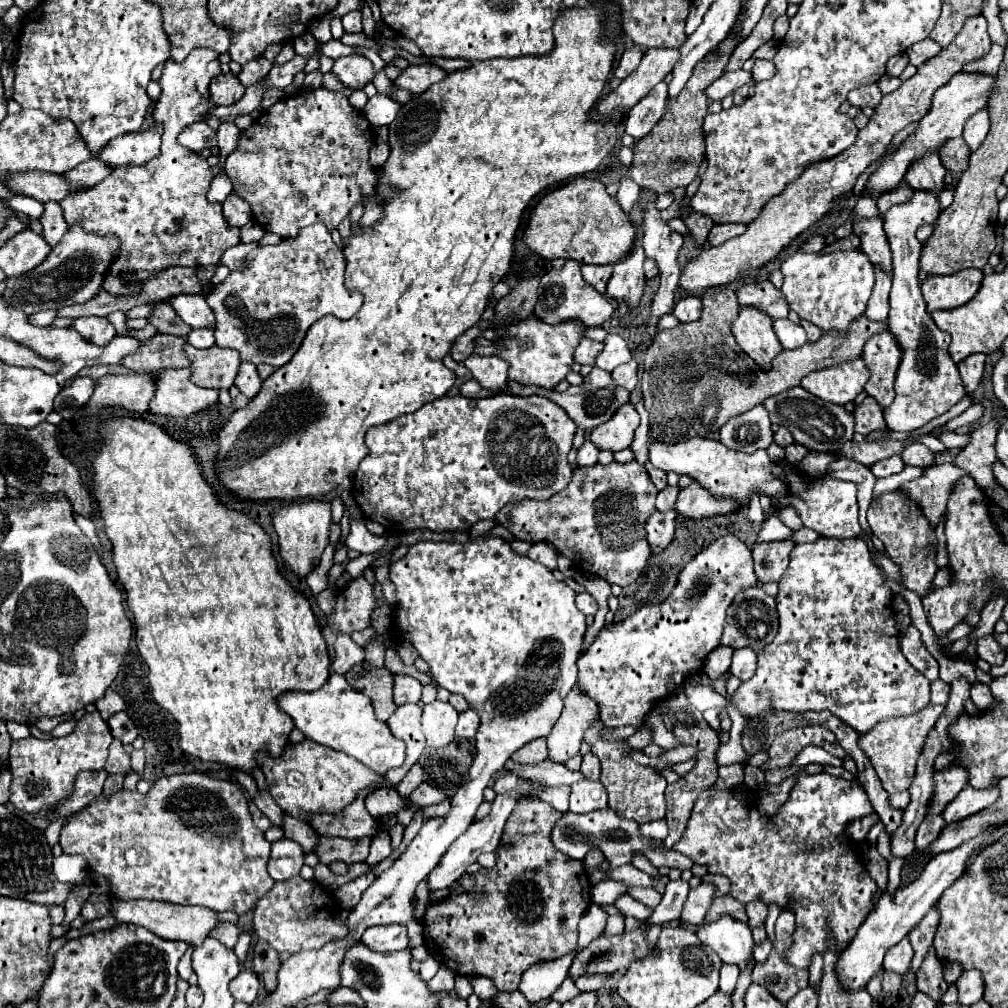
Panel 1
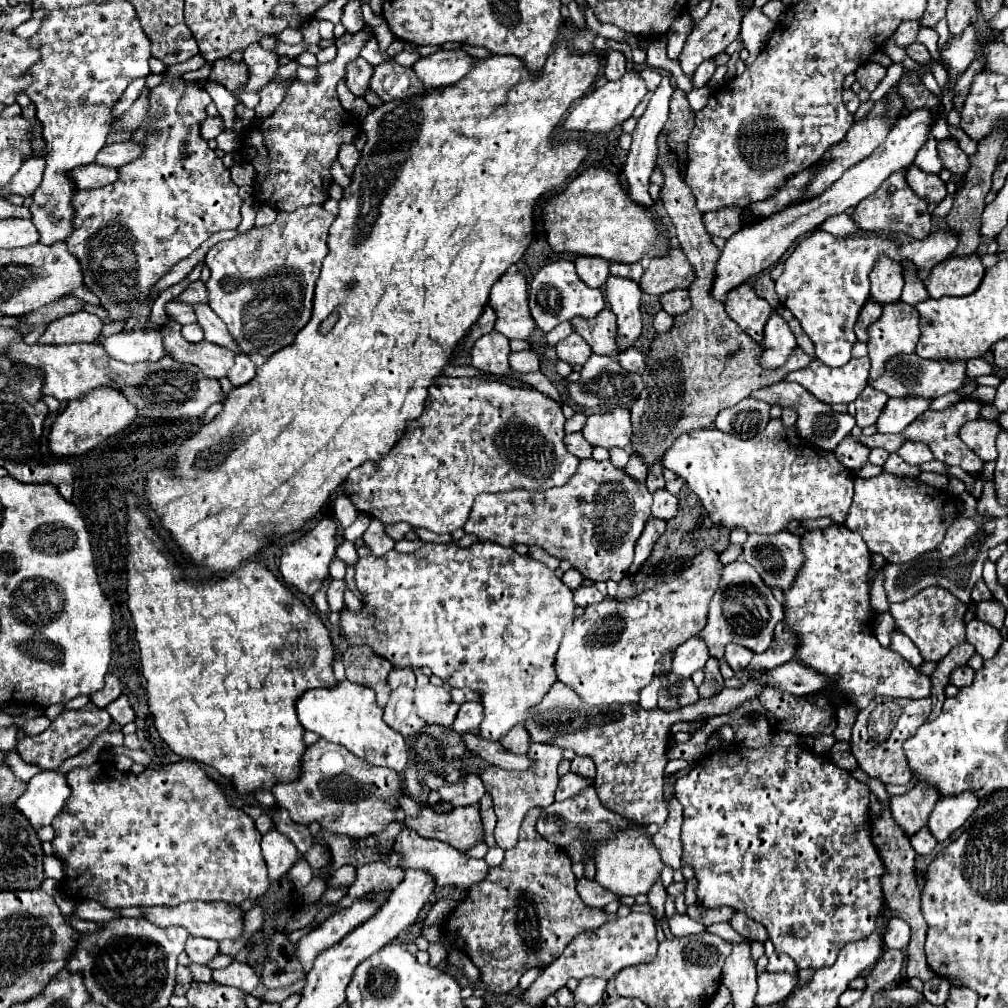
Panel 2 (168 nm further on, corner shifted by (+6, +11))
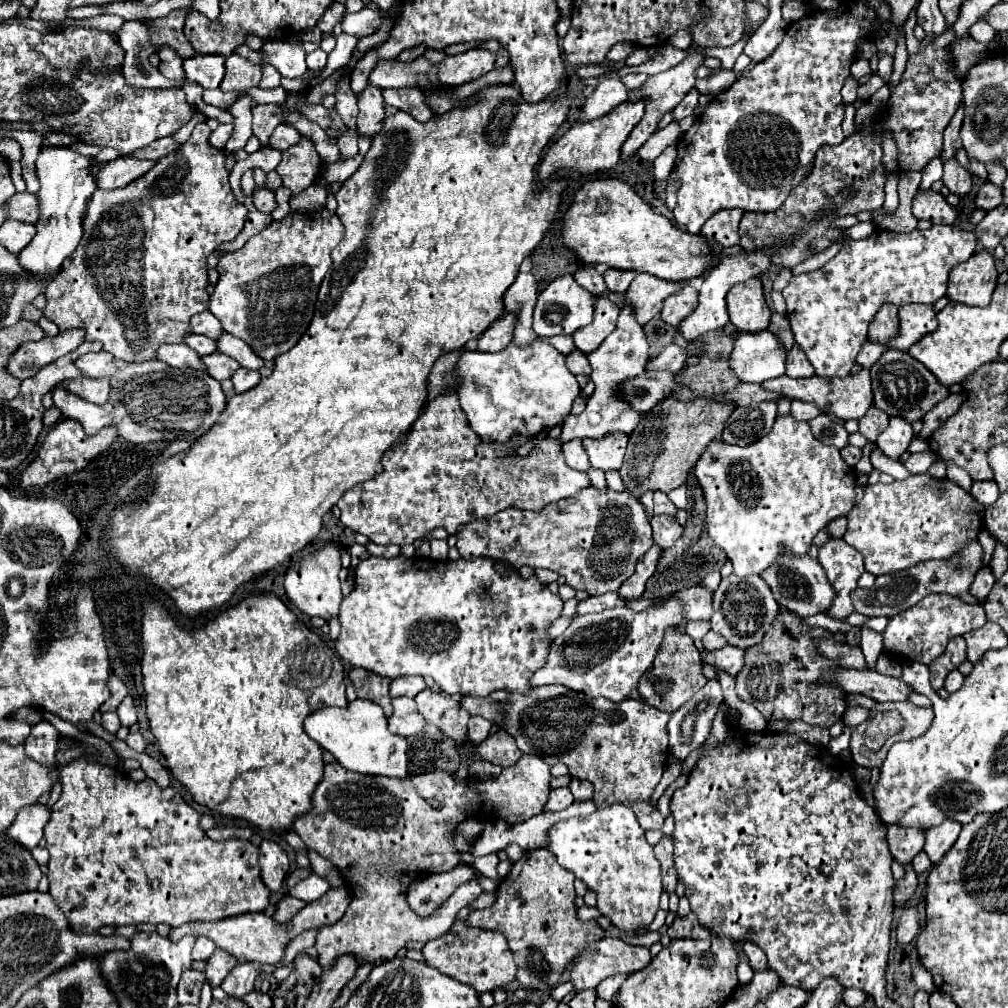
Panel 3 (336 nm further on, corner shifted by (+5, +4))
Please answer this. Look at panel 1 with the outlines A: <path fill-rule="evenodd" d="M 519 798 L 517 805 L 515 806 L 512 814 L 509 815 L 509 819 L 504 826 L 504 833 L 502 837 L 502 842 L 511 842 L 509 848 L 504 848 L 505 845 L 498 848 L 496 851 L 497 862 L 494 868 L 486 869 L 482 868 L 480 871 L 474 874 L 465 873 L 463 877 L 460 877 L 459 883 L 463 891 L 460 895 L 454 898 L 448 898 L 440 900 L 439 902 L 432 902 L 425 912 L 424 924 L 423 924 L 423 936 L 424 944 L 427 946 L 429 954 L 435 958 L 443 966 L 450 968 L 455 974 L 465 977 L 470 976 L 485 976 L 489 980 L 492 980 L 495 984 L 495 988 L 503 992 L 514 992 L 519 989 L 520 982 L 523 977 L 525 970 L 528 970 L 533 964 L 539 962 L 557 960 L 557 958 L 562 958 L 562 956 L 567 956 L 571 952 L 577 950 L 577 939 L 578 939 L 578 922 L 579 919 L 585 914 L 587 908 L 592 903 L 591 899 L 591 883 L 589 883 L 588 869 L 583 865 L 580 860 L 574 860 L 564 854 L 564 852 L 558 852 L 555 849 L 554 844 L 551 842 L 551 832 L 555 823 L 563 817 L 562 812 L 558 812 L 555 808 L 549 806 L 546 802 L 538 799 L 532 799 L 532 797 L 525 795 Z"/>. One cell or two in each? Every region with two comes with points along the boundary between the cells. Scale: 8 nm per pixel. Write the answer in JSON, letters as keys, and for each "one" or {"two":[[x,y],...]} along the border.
{"A":"one"}

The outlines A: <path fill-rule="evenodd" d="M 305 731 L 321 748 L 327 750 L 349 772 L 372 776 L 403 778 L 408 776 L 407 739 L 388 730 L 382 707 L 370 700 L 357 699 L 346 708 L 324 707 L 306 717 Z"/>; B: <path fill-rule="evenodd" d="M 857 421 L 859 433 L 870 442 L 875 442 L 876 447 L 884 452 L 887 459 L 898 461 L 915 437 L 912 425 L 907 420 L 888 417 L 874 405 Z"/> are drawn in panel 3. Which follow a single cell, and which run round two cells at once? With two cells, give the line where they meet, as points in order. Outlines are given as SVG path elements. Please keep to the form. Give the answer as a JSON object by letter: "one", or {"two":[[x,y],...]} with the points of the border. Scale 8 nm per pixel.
{"A":"one","B":{"two":[[889,417],[888,425],[877,436],[876,442]]}}

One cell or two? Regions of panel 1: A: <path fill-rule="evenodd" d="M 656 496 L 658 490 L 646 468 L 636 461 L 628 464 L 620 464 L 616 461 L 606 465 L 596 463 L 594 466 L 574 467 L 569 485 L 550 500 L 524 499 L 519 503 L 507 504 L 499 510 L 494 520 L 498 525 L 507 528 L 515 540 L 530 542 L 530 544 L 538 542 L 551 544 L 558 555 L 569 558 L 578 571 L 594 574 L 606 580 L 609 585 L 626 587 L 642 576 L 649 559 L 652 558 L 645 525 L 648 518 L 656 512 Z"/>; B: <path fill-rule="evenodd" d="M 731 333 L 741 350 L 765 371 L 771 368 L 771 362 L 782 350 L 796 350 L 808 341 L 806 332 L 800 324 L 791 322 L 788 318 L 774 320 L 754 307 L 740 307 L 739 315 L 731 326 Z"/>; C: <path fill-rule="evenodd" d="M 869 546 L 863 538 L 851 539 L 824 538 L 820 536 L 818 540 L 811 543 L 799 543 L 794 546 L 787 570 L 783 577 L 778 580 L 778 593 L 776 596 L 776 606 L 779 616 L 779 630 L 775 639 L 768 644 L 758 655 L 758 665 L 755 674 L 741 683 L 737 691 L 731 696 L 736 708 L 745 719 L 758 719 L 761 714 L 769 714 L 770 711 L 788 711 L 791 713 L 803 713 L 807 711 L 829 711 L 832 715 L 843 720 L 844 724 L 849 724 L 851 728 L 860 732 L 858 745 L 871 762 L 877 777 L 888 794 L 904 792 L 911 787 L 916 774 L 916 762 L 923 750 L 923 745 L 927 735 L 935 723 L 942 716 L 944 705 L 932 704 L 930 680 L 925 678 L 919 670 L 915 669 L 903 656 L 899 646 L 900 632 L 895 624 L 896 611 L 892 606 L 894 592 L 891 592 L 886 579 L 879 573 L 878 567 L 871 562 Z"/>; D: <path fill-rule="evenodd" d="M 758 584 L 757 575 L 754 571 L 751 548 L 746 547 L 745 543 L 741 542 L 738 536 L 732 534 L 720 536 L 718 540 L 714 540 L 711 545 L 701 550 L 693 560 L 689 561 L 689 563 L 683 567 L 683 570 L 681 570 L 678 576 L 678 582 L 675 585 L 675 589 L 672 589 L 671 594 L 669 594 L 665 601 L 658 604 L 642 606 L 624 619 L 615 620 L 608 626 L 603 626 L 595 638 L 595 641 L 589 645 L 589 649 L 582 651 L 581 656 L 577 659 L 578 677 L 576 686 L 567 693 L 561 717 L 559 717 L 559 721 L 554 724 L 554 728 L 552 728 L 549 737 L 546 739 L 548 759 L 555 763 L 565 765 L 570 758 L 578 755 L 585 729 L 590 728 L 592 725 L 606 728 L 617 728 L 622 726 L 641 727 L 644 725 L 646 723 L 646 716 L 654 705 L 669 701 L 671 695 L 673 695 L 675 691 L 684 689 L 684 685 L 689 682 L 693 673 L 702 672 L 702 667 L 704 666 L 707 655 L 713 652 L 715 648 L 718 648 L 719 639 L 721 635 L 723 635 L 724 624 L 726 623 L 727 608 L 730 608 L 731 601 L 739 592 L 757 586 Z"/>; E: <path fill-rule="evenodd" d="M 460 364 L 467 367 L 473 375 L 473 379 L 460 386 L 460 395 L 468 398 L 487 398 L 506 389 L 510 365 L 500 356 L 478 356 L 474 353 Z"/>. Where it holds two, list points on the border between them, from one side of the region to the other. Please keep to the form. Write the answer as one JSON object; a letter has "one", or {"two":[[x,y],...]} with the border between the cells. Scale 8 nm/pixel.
{"A":"one","B":{"two":[[774,320],[772,328],[779,344],[784,349]]},"C":{"two":[[930,703],[908,715],[897,715],[878,721],[868,731],[860,735]]},"D":{"two":[[576,686],[596,704],[598,718],[604,726]]},"E":{"two":[[473,379],[487,390],[500,391]]}}

